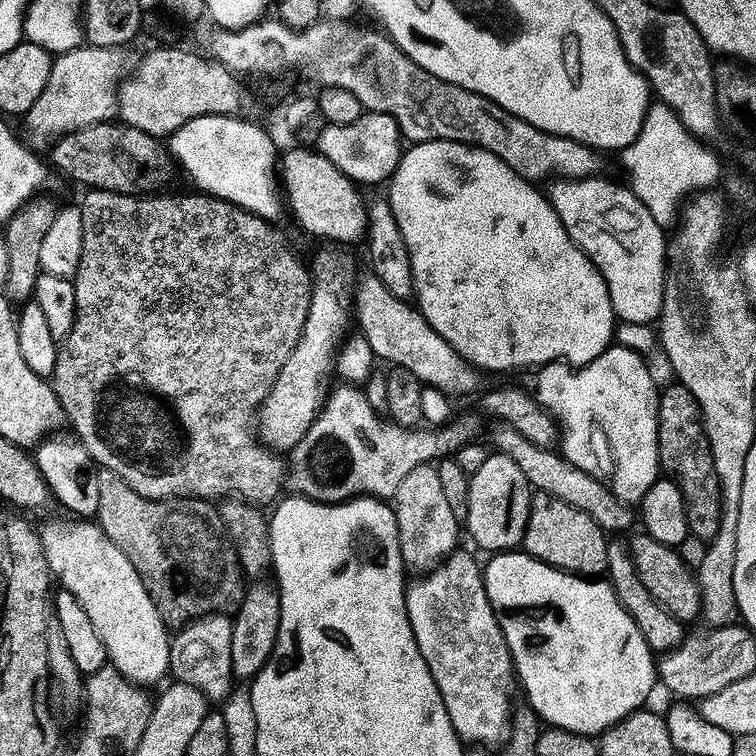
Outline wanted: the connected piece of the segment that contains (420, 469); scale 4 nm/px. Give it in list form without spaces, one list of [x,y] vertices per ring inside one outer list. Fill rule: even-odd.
[[[418,464],[406,477],[392,497],[395,522],[398,526],[399,552],[405,567],[424,572],[443,563],[455,551],[460,521],[454,518],[444,496],[435,465]]]

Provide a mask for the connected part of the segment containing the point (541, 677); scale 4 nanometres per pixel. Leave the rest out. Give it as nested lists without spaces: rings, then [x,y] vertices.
[[[513,550],[511,552],[497,552],[487,557],[488,562],[484,564],[484,589],[486,590],[487,600],[498,618],[502,634],[506,638],[507,648],[511,652],[513,671],[518,677],[518,684],[524,688],[536,688],[536,696],[544,700],[544,712],[548,716],[564,716],[562,727],[571,732],[580,732],[584,736],[593,734],[603,734],[606,729],[616,724],[623,716],[629,716],[632,712],[645,707],[644,699],[652,692],[652,687],[657,687],[657,661],[654,659],[654,653],[648,647],[646,638],[634,626],[634,618],[626,614],[622,602],[614,594],[612,585],[604,578],[585,578],[577,576],[571,572],[563,572],[560,568],[550,566],[546,562],[536,560],[529,556],[523,550]]]

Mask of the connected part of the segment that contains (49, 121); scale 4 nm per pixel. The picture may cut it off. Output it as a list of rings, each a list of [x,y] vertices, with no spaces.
[[[82,44],[64,55],[55,55],[45,89],[24,115],[27,130],[40,140],[48,136],[56,140],[67,132],[111,121],[119,111],[119,86],[128,64],[127,52],[124,48]]]

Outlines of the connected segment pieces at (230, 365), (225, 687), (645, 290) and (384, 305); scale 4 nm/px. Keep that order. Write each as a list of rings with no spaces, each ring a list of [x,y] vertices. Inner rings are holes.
[[[88,190],[83,193],[84,202],[79,205],[82,214],[82,250],[80,256],[80,265],[77,268],[74,277],[76,289],[76,321],[73,328],[69,331],[62,343],[59,345],[56,353],[56,365],[50,377],[52,389],[56,392],[56,397],[60,400],[60,409],[63,410],[67,423],[72,423],[71,431],[74,433],[75,439],[83,446],[93,461],[100,468],[109,468],[115,474],[118,474],[133,488],[138,494],[145,496],[148,500],[175,500],[177,498],[195,498],[197,501],[212,500],[215,496],[219,498],[239,498],[243,501],[251,502],[257,506],[271,505],[276,495],[279,494],[280,488],[286,484],[286,464],[283,459],[280,460],[273,449],[260,443],[259,439],[254,435],[254,421],[260,403],[268,396],[268,392],[274,386],[274,382],[278,378],[278,370],[282,370],[282,366],[286,366],[286,358],[296,349],[296,343],[300,341],[300,335],[304,329],[306,322],[306,314],[308,313],[308,298],[312,290],[313,273],[310,271],[309,265],[304,265],[302,261],[296,257],[294,249],[288,245],[288,240],[282,233],[276,229],[275,223],[255,216],[254,213],[239,208],[238,205],[231,204],[229,201],[220,200],[216,196],[205,194],[194,194],[196,196],[164,196],[168,194],[129,194],[127,192],[102,192],[99,190]]]
[[[199,616],[196,620],[189,620],[170,640],[168,671],[171,679],[202,690],[209,702],[226,699],[234,685],[230,662],[231,633],[232,622],[228,616]]]
[[[604,176],[580,180],[553,181],[548,197],[564,229],[602,274],[611,298],[612,310],[621,323],[650,324],[661,310],[664,297],[664,278],[667,268],[667,235],[641,199],[625,185],[618,186]]]
[[[365,274],[360,285],[354,288],[354,320],[360,323],[359,335],[364,336],[370,350],[381,361],[393,360],[391,363],[398,368],[410,370],[420,383],[438,390],[453,392],[472,392],[480,384],[481,373],[473,368],[467,360],[456,353],[454,346],[426,322],[419,308],[407,300],[399,300],[378,278]]]

